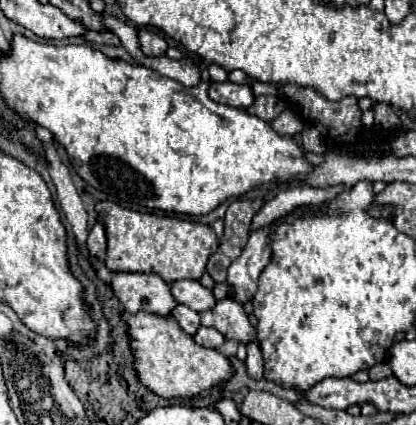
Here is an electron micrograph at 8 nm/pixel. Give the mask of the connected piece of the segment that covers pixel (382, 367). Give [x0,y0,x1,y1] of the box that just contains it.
[368,362,393,381]

